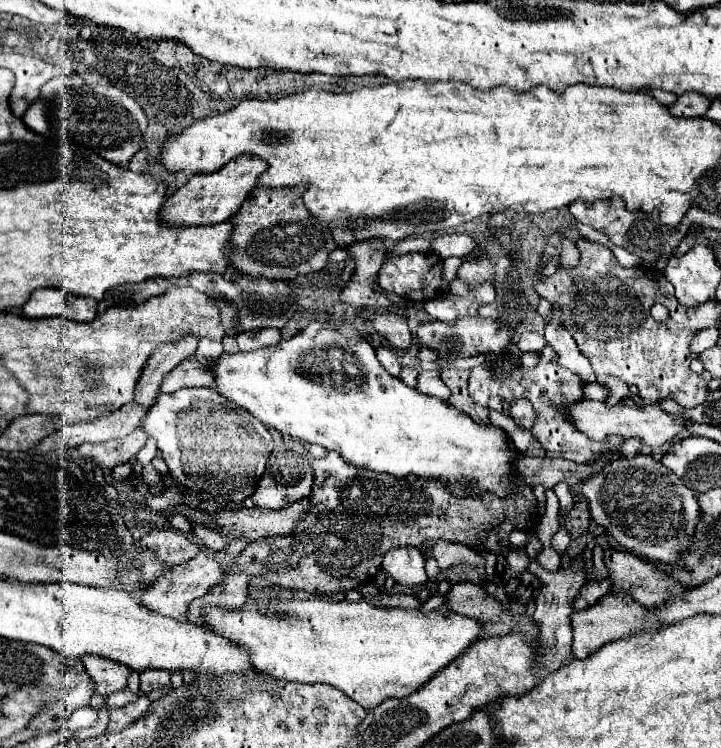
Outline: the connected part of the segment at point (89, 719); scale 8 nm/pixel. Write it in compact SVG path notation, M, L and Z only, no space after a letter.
M90 708L76 710L63 727L64 730L74 732L76 729L92 727L97 724L97 712Z

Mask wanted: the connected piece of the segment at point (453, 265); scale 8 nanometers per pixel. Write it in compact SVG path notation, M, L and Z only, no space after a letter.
M457 257L443 259L443 279L445 279L447 283L457 277L457 269L459 269L461 263L463 263L463 259L457 259Z

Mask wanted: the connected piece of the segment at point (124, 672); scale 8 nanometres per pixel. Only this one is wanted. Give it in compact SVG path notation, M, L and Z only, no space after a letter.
M85 655L81 659L85 663L87 673L95 681L95 693L111 695L115 691L127 689L127 679L131 675L129 667L125 667L121 663L113 663L109 659L101 659L97 655Z

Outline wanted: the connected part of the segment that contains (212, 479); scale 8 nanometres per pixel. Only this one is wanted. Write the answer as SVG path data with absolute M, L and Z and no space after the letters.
M207 387L159 393L157 401L141 419L141 427L149 437L157 441L157 447L163 453L163 461L167 463L173 481L179 487L197 493L203 503L243 503L245 497L253 495L255 483L261 479L265 463L273 451L273 435L261 421L253 419L249 411L237 407L235 403L229 403L229 399L225 399L221 393Z

